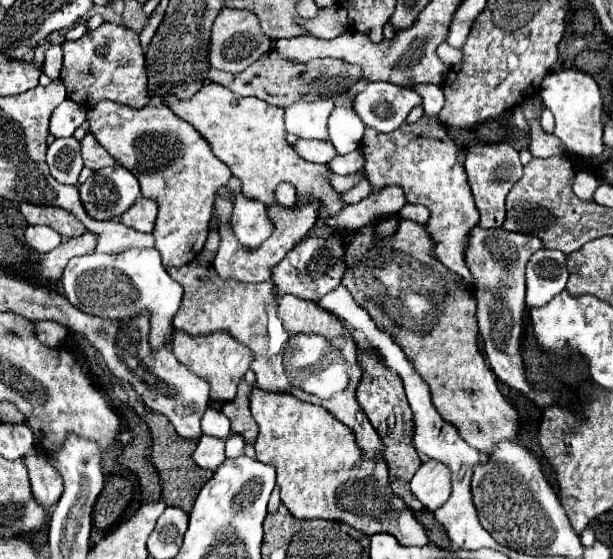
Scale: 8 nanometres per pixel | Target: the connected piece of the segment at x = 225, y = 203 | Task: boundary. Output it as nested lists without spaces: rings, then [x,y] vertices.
[[[225,196],[221,198],[215,198],[215,208],[219,212],[219,236],[221,236],[221,244],[219,244],[219,250],[217,250],[217,256],[213,260],[213,266],[217,270],[219,276],[223,278],[235,278],[235,280],[241,280],[241,282],[265,282],[269,276],[271,276],[271,268],[277,266],[283,256],[297,244],[301,242],[307,232],[315,226],[315,220],[319,216],[319,200],[317,198],[309,198],[305,204],[301,204],[299,208],[295,210],[289,210],[289,208],[283,208],[283,206],[269,206],[267,208],[267,216],[271,220],[271,224],[275,226],[273,234],[257,248],[257,250],[247,250],[245,246],[239,244],[239,240],[235,238],[233,234],[233,228],[231,228],[231,212],[233,212],[233,200],[225,200]]]

